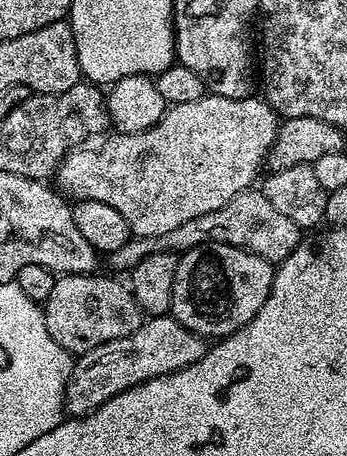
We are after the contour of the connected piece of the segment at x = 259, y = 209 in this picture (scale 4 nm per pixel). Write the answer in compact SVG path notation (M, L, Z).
M248 189L242 191L237 197L233 197L233 201L229 201L229 205L225 205L213 213L205 213L205 217L193 217L193 221L185 221L185 225L177 225L177 229L172 229L171 232L165 233L161 237L128 239L125 245L121 245L121 249L110 252L109 259L117 270L123 271L119 273L127 273L155 251L182 253L191 247L200 247L203 243L224 243L253 253L273 265L278 265L285 257L289 257L289 253L293 253L300 238L301 228L293 225L293 221L289 221L289 217L283 216L275 206L269 205L269 197L265 197L262 190Z

